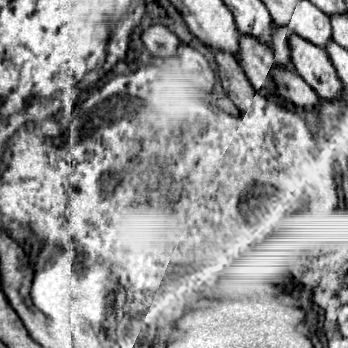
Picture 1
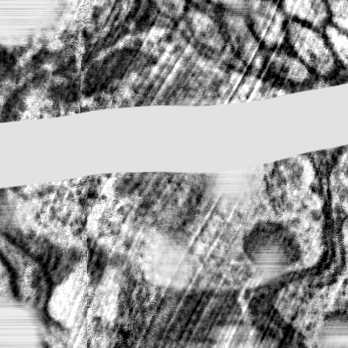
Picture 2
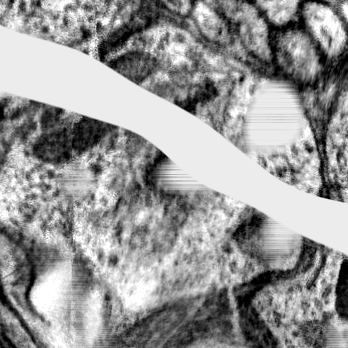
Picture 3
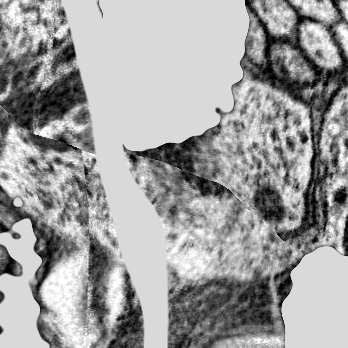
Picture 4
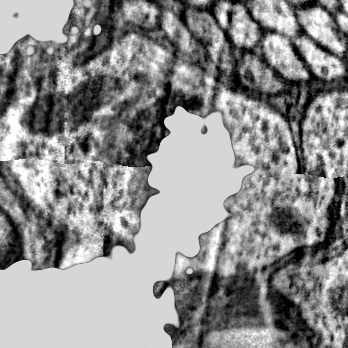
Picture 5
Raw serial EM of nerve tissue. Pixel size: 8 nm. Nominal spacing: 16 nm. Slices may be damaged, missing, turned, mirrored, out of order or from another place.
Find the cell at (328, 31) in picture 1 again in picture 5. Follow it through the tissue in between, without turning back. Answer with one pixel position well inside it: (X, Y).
(274, 13)

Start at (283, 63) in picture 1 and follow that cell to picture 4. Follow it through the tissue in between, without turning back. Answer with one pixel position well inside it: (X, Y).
(281, 21)

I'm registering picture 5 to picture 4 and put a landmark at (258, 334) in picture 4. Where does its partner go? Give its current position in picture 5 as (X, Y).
(247, 327)

